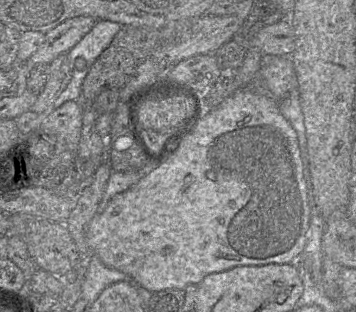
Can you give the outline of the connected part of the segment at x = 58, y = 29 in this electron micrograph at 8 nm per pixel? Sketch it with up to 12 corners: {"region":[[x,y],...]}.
{"region":[[68,19],[45,34],[29,69],[67,53],[99,20]]}

